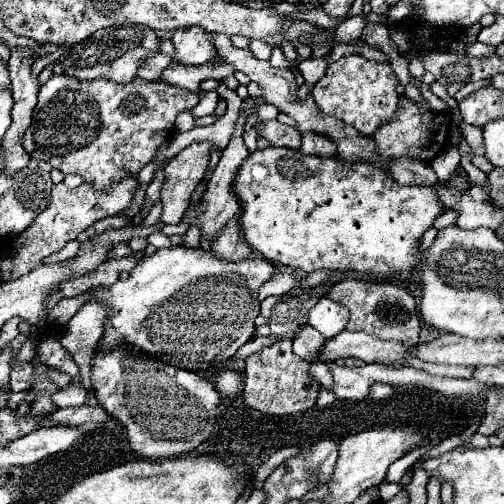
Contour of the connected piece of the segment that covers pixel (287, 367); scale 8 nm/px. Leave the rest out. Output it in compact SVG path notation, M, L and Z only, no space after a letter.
M292 340L276 342L246 358L244 368L244 390L242 400L248 408L258 410L268 416L292 416L304 412L316 404L320 384L310 376L310 362L298 358L292 352Z

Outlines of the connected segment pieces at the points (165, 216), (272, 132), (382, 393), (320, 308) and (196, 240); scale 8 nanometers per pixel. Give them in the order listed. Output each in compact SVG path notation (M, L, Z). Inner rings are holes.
M194 142L188 148L184 148L180 154L176 154L168 166L164 168L164 186L160 190L160 202L164 206L162 210L162 222L164 224L180 224L186 208L190 206L190 194L194 192L194 188L200 184L200 180L204 178L204 172L208 168L208 150L210 150L210 142Z
M268 120L262 128L262 136L270 142L270 146L284 146L284 148L300 148L300 132L292 126L280 124L278 120Z
M376 384L370 388L370 398L372 400L386 400L392 396L392 386L388 384Z
M320 298L308 314L308 324L316 328L324 338L334 338L346 330L348 310L330 298Z
M190 226L184 240L182 240L182 246L186 248L198 248L200 246L200 234L198 234L198 226Z

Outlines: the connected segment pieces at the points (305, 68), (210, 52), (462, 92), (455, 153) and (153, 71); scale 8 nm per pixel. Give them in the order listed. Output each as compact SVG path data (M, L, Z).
M329 54L315 59L307 59L298 65L302 76L308 84L314 85L322 76L324 76L328 68L328 55Z
M198 26L178 28L172 36L174 44L174 62L186 66L206 64L214 54L214 44L210 42L210 34Z
M480 80L478 82L474 82L474 83L469 83L466 86L464 86L462 89L460 89L454 96L454 99L457 102L460 102L461 100L463 100L466 96L468 96L470 93L486 87L487 86L487 80Z
M449 146L448 149L438 154L430 162L430 165L438 176L438 179L445 182L456 172L460 160L461 156L459 150L454 146Z
M154 52L150 58L146 58L142 62L142 66L138 68L138 76L146 78L146 80L158 80L162 70L172 62L170 56L162 54L162 52Z

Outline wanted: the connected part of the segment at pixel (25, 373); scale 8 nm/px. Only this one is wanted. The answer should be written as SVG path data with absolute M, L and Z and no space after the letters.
M26 362L26 364L12 364L12 374L10 374L10 392L12 394L16 394L16 392L24 392L24 390L28 390L30 388L30 384L32 384L32 374L30 374L30 370L32 370L32 364L30 362Z

